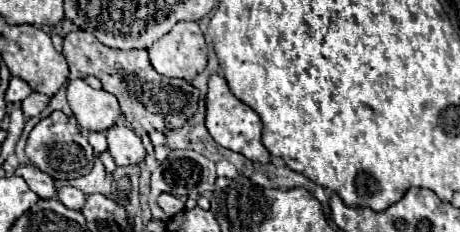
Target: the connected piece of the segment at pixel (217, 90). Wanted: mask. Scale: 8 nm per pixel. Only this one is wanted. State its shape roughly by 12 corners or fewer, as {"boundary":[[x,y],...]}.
{"boundary":[[209,78],[207,130],[219,146],[253,162],[271,160],[261,118]]}

